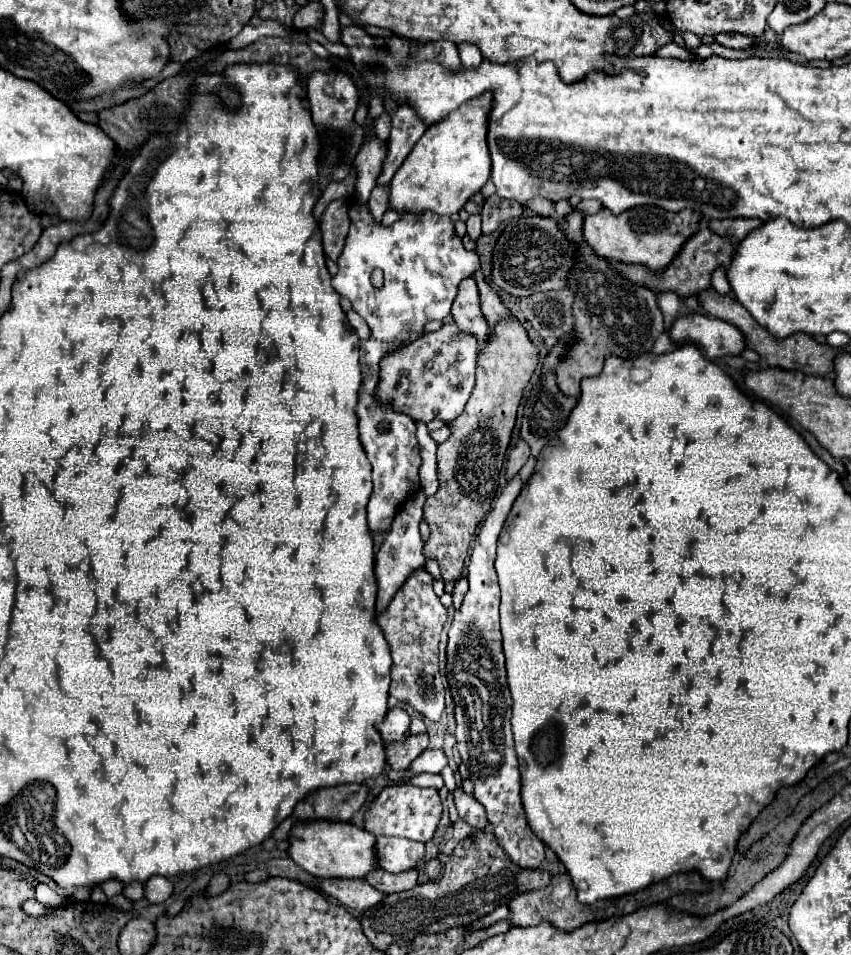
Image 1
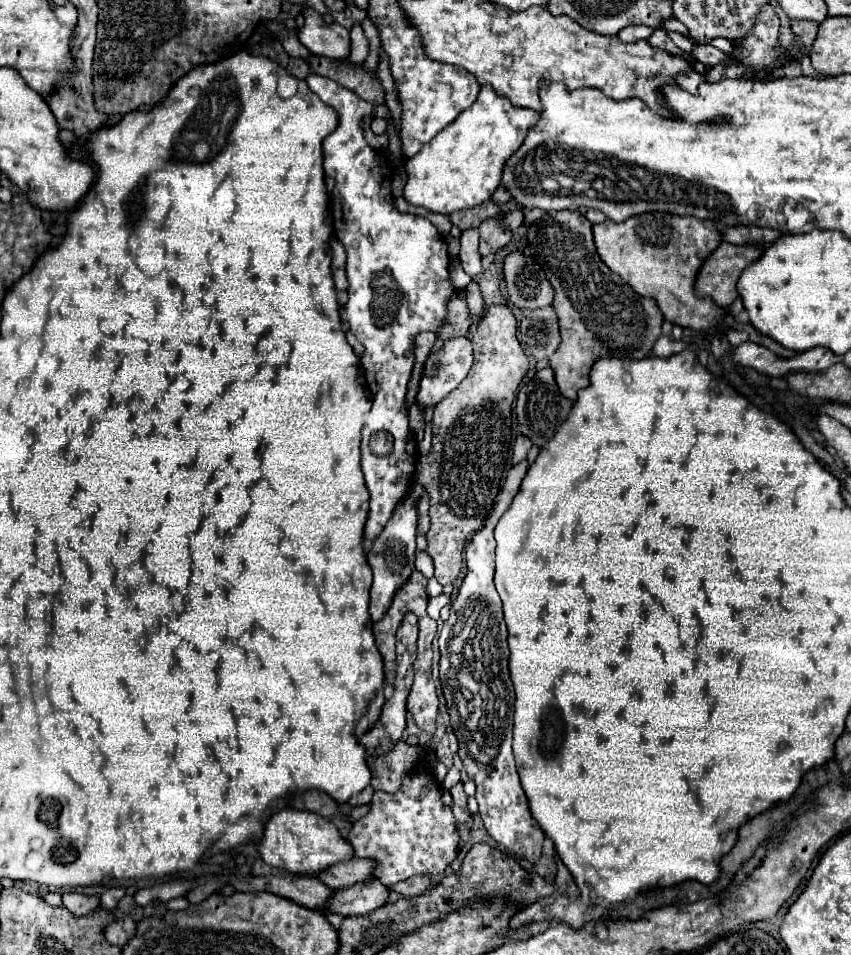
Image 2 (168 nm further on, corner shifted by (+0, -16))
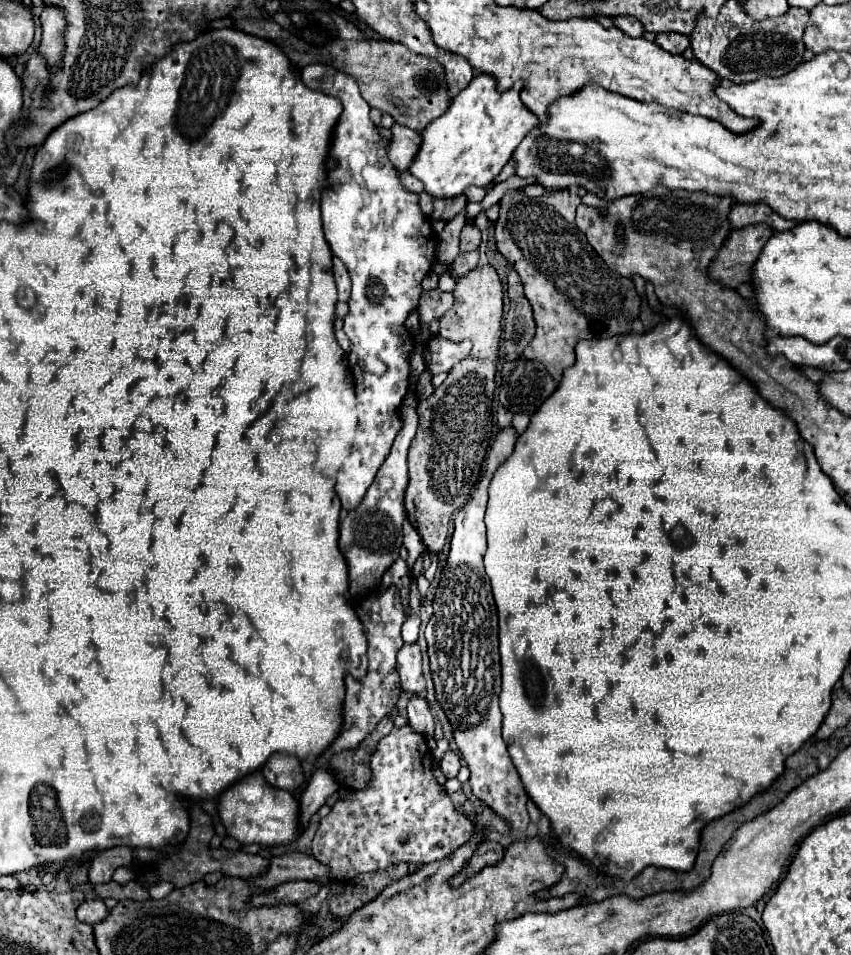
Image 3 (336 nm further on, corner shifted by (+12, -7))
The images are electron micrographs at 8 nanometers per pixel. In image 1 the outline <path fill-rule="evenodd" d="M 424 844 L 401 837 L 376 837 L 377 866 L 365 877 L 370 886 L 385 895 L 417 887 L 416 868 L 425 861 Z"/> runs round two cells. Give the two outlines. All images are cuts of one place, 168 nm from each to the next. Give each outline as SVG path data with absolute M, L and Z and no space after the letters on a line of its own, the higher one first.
M376 837L377 866L391 873L416 869L425 861L424 848L424 844L406 838Z
M375 868L365 877L365 881L370 883L375 890L388 895L417 887L418 878L416 869L391 873L381 870L381 868Z

